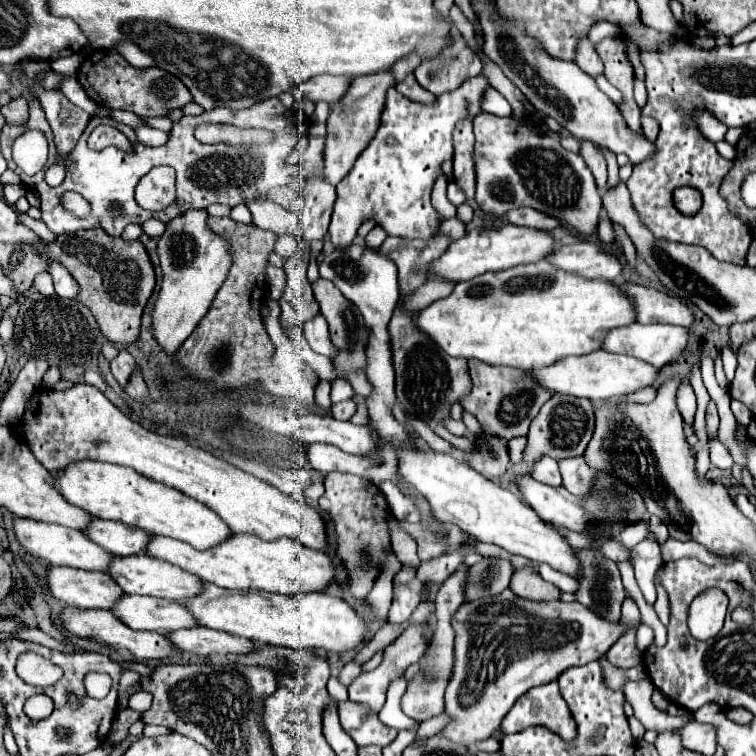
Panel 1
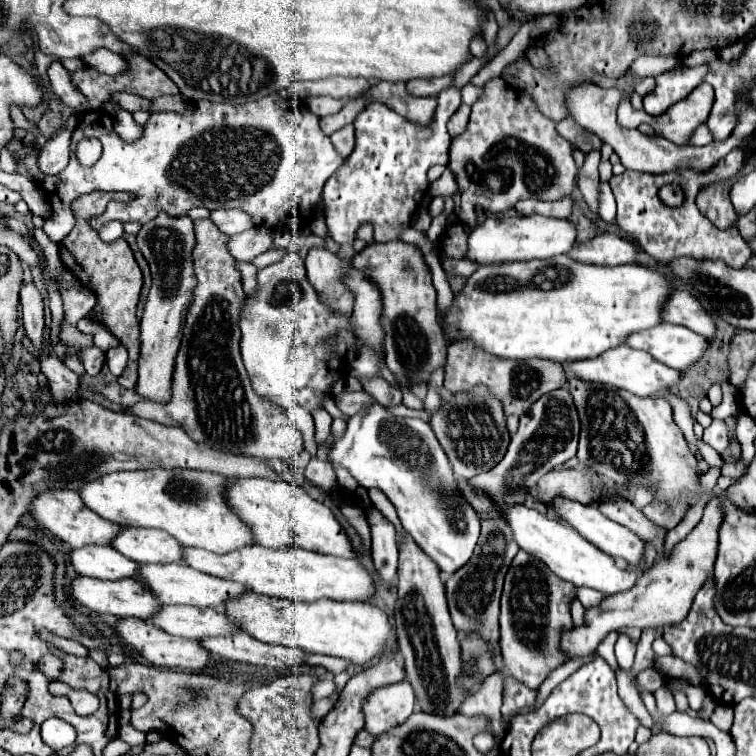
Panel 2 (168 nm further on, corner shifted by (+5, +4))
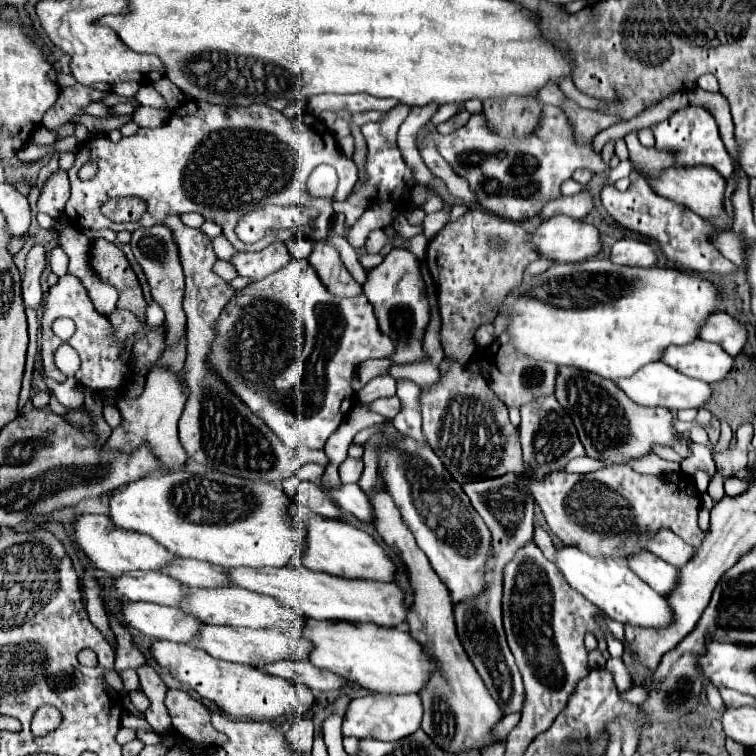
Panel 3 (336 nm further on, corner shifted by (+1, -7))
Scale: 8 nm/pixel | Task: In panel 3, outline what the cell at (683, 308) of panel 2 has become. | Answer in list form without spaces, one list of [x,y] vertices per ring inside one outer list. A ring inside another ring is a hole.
[[[717,312],[707,318],[707,324],[699,330],[699,338],[719,344],[727,354],[737,356],[747,344],[747,328],[725,312]]]

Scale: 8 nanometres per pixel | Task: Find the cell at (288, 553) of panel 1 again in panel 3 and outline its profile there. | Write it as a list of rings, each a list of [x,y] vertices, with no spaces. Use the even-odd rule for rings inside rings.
[[[301,564],[285,568],[231,568],[229,576],[233,586],[273,596],[281,604],[301,610],[313,620],[371,622],[385,628],[401,628],[403,624],[407,624],[409,606],[405,604],[405,592],[397,584],[383,584],[375,580],[347,580],[325,572],[313,572]]]

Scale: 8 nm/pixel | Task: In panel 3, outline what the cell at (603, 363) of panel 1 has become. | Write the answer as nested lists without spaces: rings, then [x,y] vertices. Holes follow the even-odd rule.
[[[653,362],[643,366],[633,378],[617,380],[619,388],[637,404],[641,406],[663,406],[669,410],[683,410],[683,408],[701,408],[711,398],[711,386],[707,382],[683,376],[675,368],[665,362]]]

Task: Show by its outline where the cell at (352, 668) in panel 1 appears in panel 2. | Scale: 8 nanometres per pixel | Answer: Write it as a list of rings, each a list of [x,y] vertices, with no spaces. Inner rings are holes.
[[[321,679],[321,681],[313,687],[313,699],[317,701],[317,699],[321,699],[321,697],[327,697],[327,695],[331,695],[335,689],[337,689],[337,685],[335,685],[333,679]]]

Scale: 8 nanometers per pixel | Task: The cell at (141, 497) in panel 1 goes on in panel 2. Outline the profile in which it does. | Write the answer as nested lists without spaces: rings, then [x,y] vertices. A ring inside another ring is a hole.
[[[153,467],[143,471],[115,471],[111,475],[97,477],[79,487],[83,503],[117,525],[153,527],[173,535],[183,547],[197,547],[213,553],[229,553],[243,545],[251,545],[251,533],[243,521],[223,501],[223,475],[195,469],[177,469],[175,477],[171,469]]]

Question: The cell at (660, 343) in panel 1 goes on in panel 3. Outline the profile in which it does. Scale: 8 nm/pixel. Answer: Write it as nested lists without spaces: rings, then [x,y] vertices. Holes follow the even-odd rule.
[[[695,340],[685,346],[669,346],[661,360],[685,376],[709,384],[723,380],[733,368],[733,358],[719,344],[705,340]]]

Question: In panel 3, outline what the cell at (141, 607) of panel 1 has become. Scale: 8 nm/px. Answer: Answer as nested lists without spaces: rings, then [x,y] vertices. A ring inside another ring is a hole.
[[[209,624],[201,628],[201,634],[195,638],[195,646],[209,652],[215,658],[245,664],[245,666],[263,666],[259,662],[271,664],[271,662],[291,660],[291,658],[309,660],[309,652],[313,648],[309,640],[291,638],[277,630],[265,630],[265,628],[253,630],[253,628],[231,628],[231,626],[209,626]]]

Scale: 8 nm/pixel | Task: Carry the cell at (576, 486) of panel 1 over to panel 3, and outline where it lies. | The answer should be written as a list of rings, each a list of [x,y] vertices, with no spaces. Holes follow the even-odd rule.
[[[659,530],[647,544],[647,550],[663,558],[665,562],[673,566],[687,564],[691,554],[695,554],[695,548],[685,544],[679,536],[675,536],[671,530]]]

